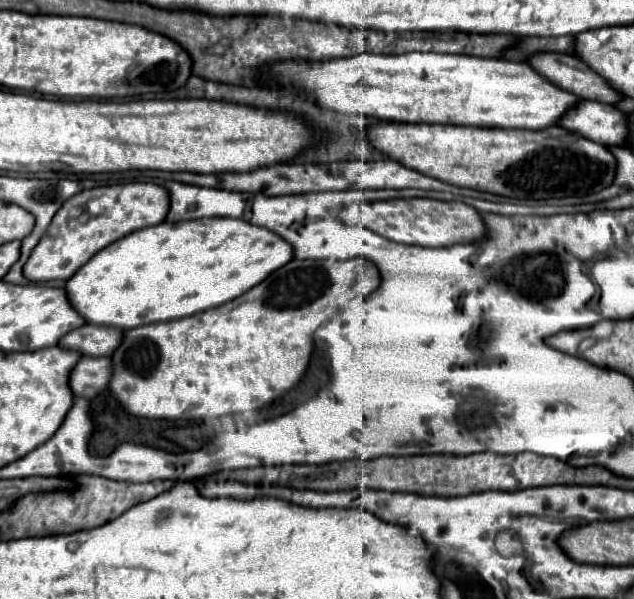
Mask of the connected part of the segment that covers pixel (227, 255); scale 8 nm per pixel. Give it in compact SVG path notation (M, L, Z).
M208 218L186 222L162 222L128 234L126 238L112 242L100 250L86 266L82 266L68 282L66 296L78 314L88 324L114 326L114 328L138 328L144 324L176 320L204 312L226 304L252 286L260 284L268 274L282 268L292 260L292 246L266 228L252 226L234 218Z

